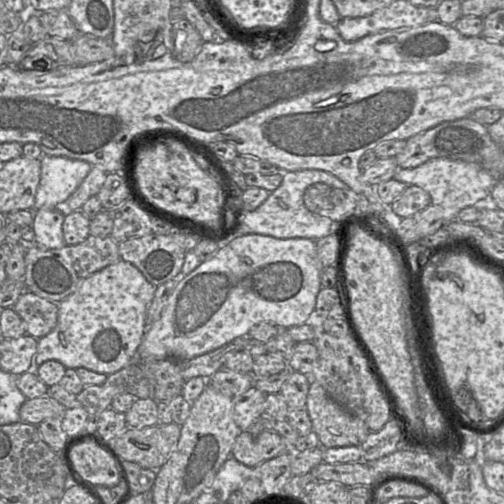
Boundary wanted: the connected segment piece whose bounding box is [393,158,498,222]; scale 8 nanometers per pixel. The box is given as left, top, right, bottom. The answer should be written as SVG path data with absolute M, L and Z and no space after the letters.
M432 158L415 168L398 169L393 179L425 190L431 197L431 204L442 208L446 222L454 220L466 207L483 204L498 181L477 163L445 158Z

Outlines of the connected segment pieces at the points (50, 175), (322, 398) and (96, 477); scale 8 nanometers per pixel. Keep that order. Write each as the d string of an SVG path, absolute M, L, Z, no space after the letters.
M45 155L40 166L41 176L33 211L62 207L92 168L84 161Z
M311 381L306 410L321 448L361 446L370 434L367 425L336 403L316 381Z
M86 441L74 446L70 460L76 472L98 488L120 484L123 493L126 491L127 477L119 462L94 442Z

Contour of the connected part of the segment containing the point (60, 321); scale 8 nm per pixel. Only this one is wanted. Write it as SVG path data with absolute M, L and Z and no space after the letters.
M123 260L86 278L74 293L58 303L57 324L51 332L38 339L32 370L46 361L56 360L66 368L84 368L111 375L133 363L145 334L147 310L153 300L155 289L156 287L148 282L138 268Z

